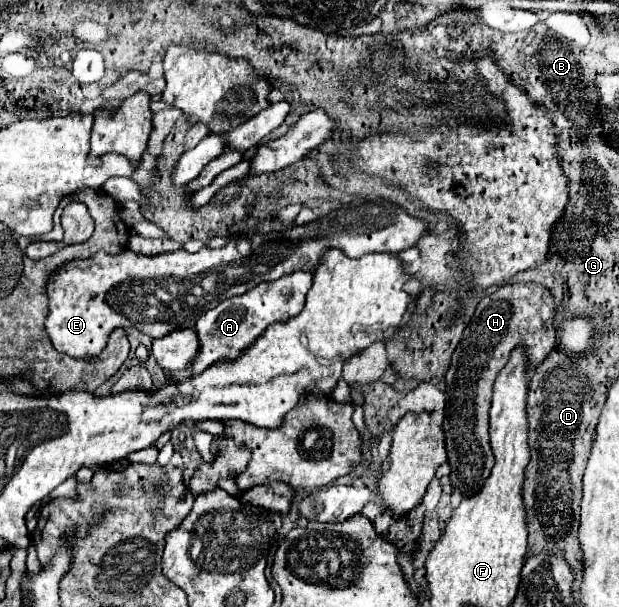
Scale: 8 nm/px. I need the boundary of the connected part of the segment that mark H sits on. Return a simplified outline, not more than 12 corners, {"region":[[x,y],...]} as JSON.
{"region":[[544,285],[482,297],[446,373],[450,479],[476,493],[494,467],[488,411],[516,345],[554,349]]}

